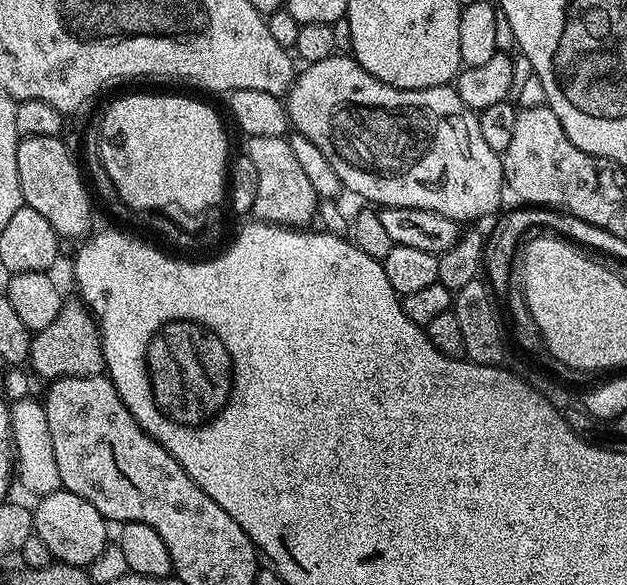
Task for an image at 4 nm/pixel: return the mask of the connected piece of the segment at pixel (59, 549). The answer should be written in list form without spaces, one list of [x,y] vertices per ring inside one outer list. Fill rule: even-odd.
[[[51,490],[47,497],[40,502],[39,505],[34,505],[34,535],[41,538],[41,542],[45,542],[45,546],[49,546],[52,557],[60,564],[72,564],[81,569],[86,569],[88,566],[98,560],[109,546],[107,540],[107,528],[109,521],[101,515],[97,510],[97,506],[92,506],[90,502],[85,502],[85,498],[81,498],[77,494],[66,490]]]

